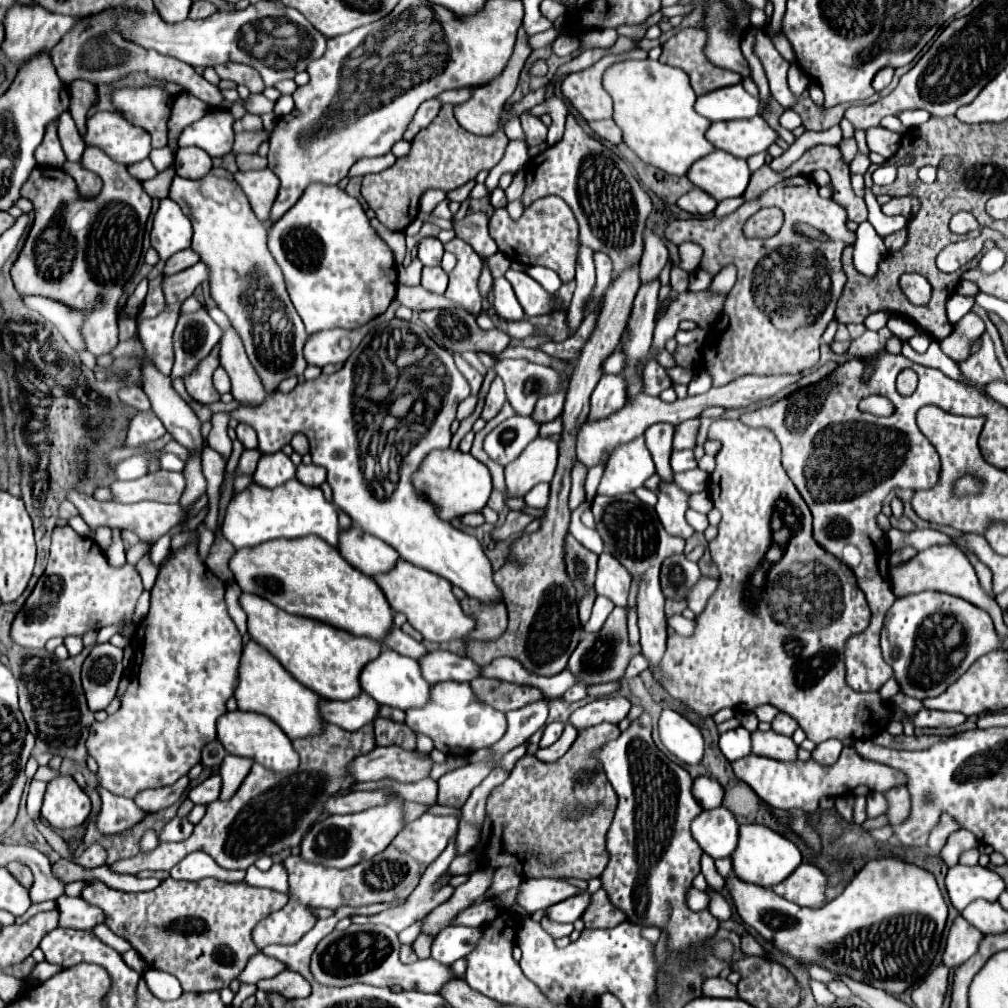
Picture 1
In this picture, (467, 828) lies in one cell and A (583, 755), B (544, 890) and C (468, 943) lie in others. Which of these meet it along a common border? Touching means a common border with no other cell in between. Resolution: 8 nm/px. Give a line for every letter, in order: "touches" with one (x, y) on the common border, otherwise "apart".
A: touches (491, 791)
B: apart
C: apart

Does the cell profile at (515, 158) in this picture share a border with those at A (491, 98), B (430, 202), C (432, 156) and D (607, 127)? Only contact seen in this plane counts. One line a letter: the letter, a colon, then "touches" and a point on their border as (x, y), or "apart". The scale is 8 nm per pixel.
A: apart
B: apart
C: touches (501, 157)
D: apart

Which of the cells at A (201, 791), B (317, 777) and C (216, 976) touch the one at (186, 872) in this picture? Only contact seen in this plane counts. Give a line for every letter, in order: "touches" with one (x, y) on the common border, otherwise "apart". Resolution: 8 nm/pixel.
A: apart
B: touches (210, 857)
C: touches (204, 878)

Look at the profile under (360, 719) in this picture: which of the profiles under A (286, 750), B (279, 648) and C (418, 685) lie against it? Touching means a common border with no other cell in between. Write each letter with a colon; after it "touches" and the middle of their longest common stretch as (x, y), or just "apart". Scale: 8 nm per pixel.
A: apart
B: touches (342, 700)
C: touches (372, 697)

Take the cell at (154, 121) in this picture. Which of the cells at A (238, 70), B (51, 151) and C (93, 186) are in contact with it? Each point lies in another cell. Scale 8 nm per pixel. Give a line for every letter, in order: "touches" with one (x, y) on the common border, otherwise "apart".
A: apart
B: apart
C: apart

